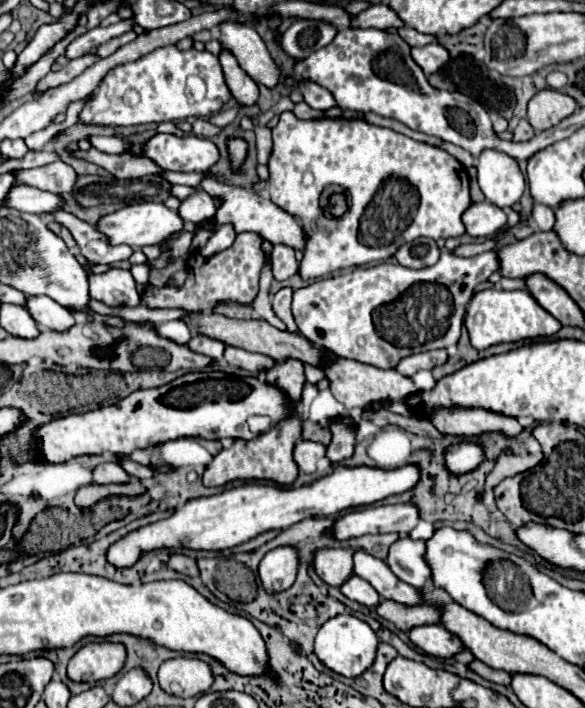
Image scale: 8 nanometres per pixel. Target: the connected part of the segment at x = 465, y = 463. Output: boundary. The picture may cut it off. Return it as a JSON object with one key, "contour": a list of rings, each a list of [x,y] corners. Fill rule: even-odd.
{"contour":[[[458,442],[444,450],[444,466],[452,476],[474,472],[484,460],[486,452],[480,442]]]}

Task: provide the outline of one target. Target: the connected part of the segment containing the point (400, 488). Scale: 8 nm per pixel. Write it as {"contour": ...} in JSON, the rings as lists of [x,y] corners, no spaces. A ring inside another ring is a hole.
{"contour":[[[406,464],[394,470],[370,466],[344,466],[332,474],[318,478],[300,488],[282,488],[276,484],[244,484],[214,496],[188,500],[170,518],[130,532],[108,550],[108,560],[118,568],[126,568],[140,558],[140,552],[156,548],[192,548],[192,550],[224,550],[248,542],[266,530],[284,530],[310,516],[336,516],[342,510],[368,506],[388,496],[412,490],[420,482],[420,466]]]}

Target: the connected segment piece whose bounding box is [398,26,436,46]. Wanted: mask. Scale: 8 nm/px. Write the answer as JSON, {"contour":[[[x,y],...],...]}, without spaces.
{"contour":[[[408,26],[400,28],[398,32],[400,32],[400,36],[404,36],[404,40],[408,40],[408,44],[410,44],[410,46],[426,46],[426,44],[432,44],[432,42],[436,40],[436,36],[416,32],[414,28],[408,28]]]}

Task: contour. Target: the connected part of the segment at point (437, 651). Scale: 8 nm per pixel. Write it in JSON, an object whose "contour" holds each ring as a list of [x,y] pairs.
{"contour":[[[440,624],[416,626],[416,628],[412,628],[408,632],[408,638],[422,652],[432,654],[432,656],[438,656],[438,658],[448,658],[448,656],[454,656],[456,652],[464,650],[464,646],[460,644],[460,640],[454,634],[450,634]]]}

